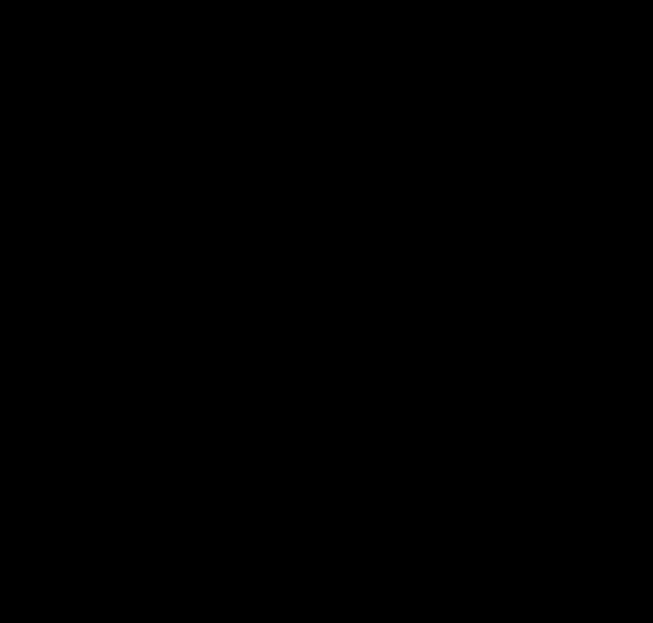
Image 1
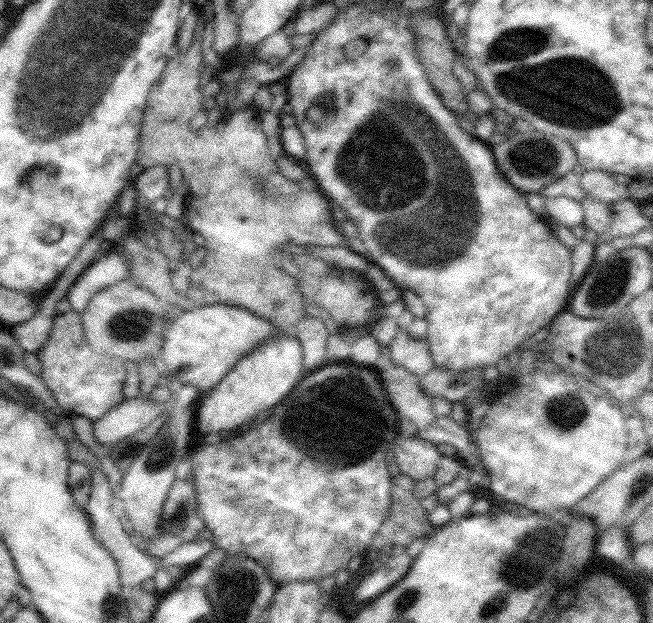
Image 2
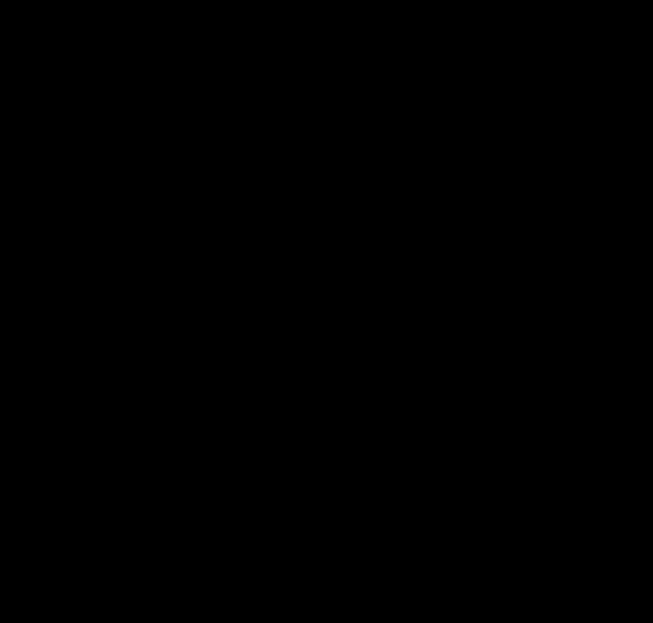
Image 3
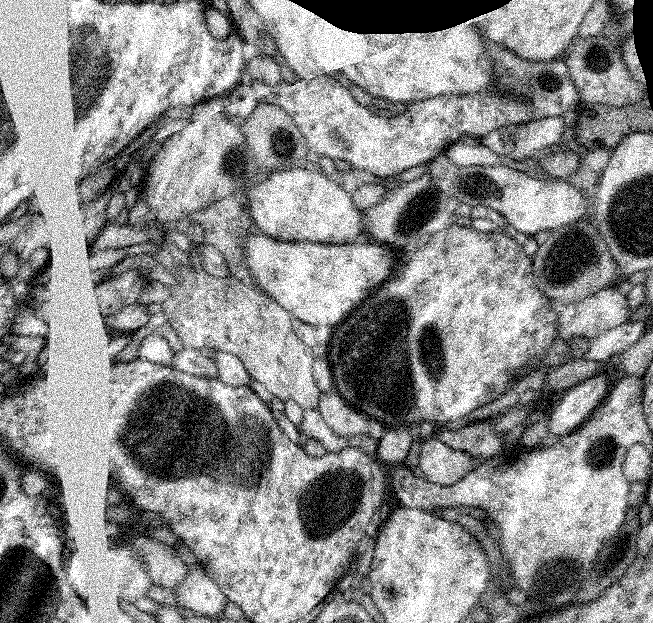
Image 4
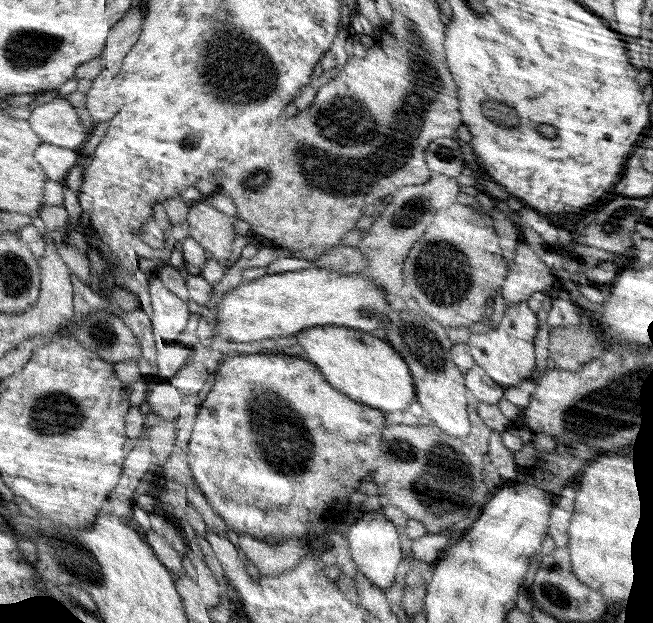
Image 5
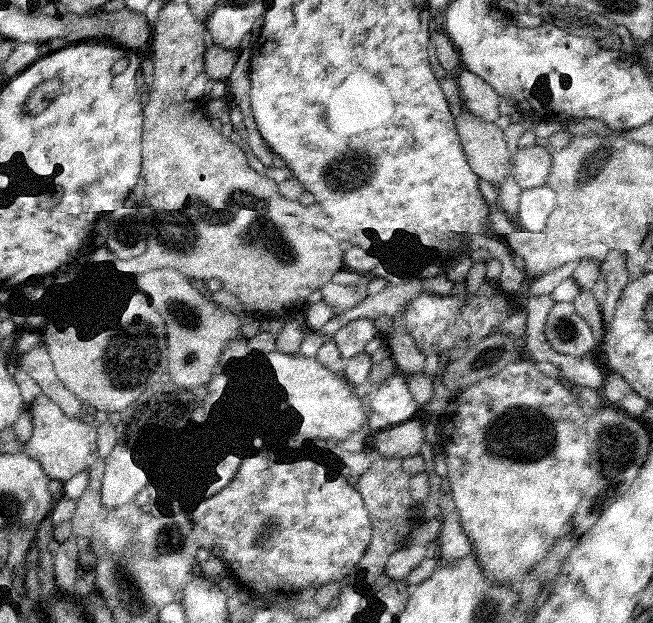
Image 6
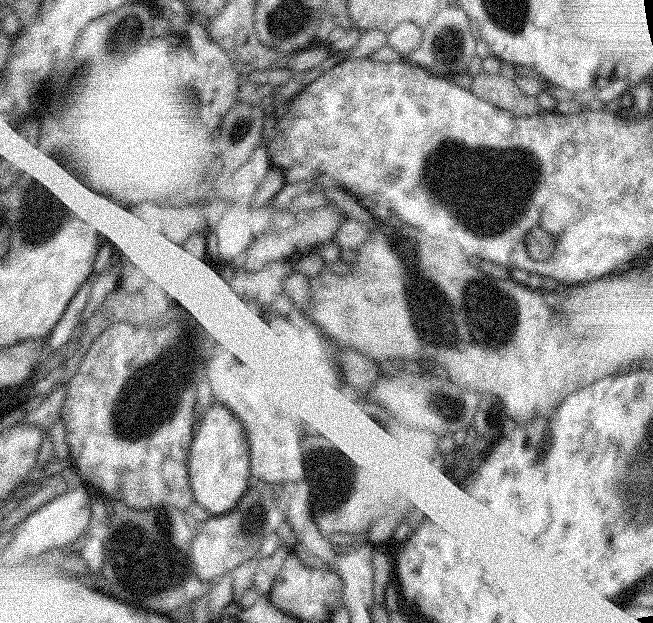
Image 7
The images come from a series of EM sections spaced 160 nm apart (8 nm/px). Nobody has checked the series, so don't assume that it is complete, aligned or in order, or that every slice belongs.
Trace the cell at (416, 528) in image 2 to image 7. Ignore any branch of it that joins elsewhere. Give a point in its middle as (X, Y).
(116, 306)

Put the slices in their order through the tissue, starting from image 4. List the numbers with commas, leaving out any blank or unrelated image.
4, 2, 7, 5, 6

